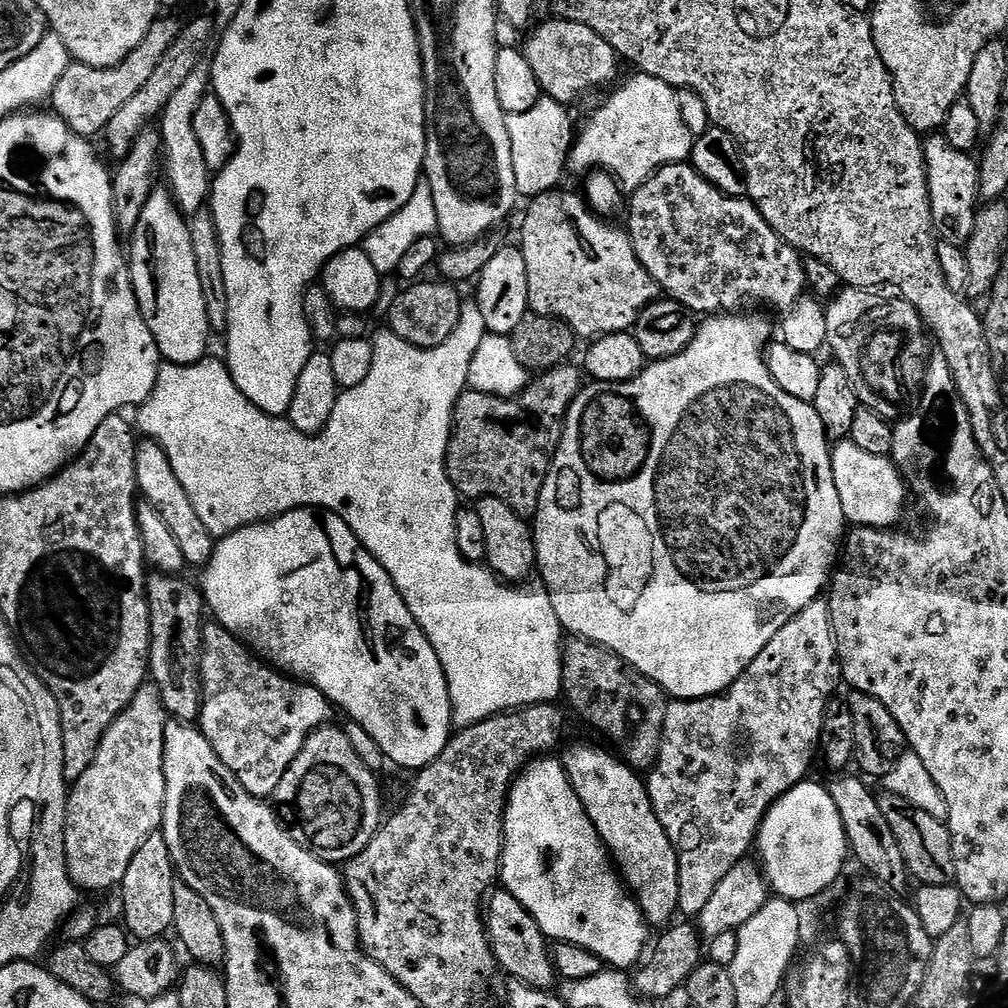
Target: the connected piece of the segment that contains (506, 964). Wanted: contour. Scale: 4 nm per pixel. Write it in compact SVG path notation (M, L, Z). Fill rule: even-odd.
M496 890L486 900L486 927L488 939L492 942L492 952L496 963L512 975L513 981L528 984L531 988L551 989L552 983L557 983L556 968L552 965L550 941L538 922L506 890ZM500 891L500 892L499 892Z

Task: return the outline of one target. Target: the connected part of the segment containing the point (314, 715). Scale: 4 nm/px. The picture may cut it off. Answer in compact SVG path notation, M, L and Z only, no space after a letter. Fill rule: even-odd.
M215 622L202 628L198 679L202 697L200 733L250 794L275 797L282 774L290 770L290 762L298 758L306 738L331 721L333 704L313 684L289 678L273 668Z

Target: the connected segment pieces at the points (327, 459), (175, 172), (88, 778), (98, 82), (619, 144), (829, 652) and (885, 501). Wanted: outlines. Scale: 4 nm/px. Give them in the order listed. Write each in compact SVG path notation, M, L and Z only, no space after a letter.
M472 298L463 301L458 326L454 330L454 334L450 334L450 338L446 338L446 342L442 342L442 346L419 348L413 344L402 342L402 338L398 338L398 334L394 334L390 330L383 331L377 336L371 337L374 362L370 362L370 374L366 374L362 386L343 389L337 395L334 414L330 414L330 422L326 422L324 429L316 433L315 436L302 434L283 416L271 416L258 410L258 406L254 406L254 402L250 402L250 398L246 398L246 394L242 394L242 390L238 390L234 378L228 372L227 363L223 359L212 360L213 358L199 360L197 364L161 363L156 385L152 389L152 397L149 398L147 404L139 405L138 411L135 413L135 415L137 414L134 416L135 427L141 433L144 431L143 435L147 439L160 441L160 445L163 446L170 458L170 466L174 466L174 474L178 474L178 482L182 482L182 490L186 490L186 494L190 494L190 502L194 502L194 510L198 514L198 518L202 518L202 526L206 526L206 530L210 530L210 534L214 538L229 536L251 524L263 524L275 520L277 516L293 512L296 508L324 508L327 512L338 514L338 518L342 518L342 522L346 522L346 526L350 526L350 530L354 530L358 542L362 542L365 550L390 574L390 578L394 582L394 586L398 586L410 614L414 614L414 618L420 629L426 634L430 646L434 646L434 650L438 654L438 662L442 662L442 670L448 679L448 689L452 699L452 722L457 729L469 728L486 718L499 716L502 712L511 712L517 708L529 708L532 704L551 704L559 701L564 690L564 679L562 678L564 649L562 639L560 640L562 629L554 614L554 606L550 602L548 593L540 586L524 588L528 586L513 586L511 583L502 582L491 568L483 563L472 564L461 554L456 541L458 493L450 482L446 470L448 443L452 437L452 415L458 397L469 388L473 392L485 392L491 396L515 398L528 387L530 373L522 366L522 362L518 362L518 358L514 358L514 346L509 337L489 334L486 322L482 322L482 310L478 310L475 299Z
M201 66L182 82L182 86L170 97L170 105L158 117L158 131L162 145L162 176L168 179L167 191L172 194L181 213L191 214L201 211L210 196L210 173L206 166L206 158L202 158L202 146L198 146L198 137L194 135L194 113L198 110L198 102L210 92L210 72Z
M145 682L134 698L122 710L122 714L104 731L98 750L86 766L82 778L71 785L68 793L68 809L64 815L64 841L66 854L64 866L77 889L83 884L109 884L111 889L123 885L126 870L130 870L130 858L138 854L138 846L156 832L164 822L166 802L166 774L164 773L164 726L166 713L160 701L160 691L155 684Z
M157 18L146 30L146 38L130 50L130 54L116 68L95 68L89 64L79 62L69 63L66 74L58 78L58 86L54 86L50 97L51 111L74 134L96 138L103 133L104 127L122 110L122 106L154 75L158 62L166 58L166 50L174 46L174 38L178 38L182 24L181 21L164 20Z
M632 74L628 81L593 114L588 120L588 125L580 132L580 137L572 144L572 153L568 156L568 146L572 140L572 120L568 117L569 109L565 105L559 104L556 100L550 100L542 98L534 106L530 106L530 110L526 110L526 114L514 114L508 116L508 129L510 130L510 146L512 147L512 153L514 154L514 170L516 171L516 190L521 197L531 198L534 196L540 196L543 192L553 191L557 187L556 184L564 176L564 163L567 162L570 167L576 172L584 172L583 174L591 174L597 170L603 170L609 172L616 180L616 183L620 185L621 189L625 193L631 194L645 184L649 178L656 173L659 168L665 168L667 164L679 164L687 161L692 155L692 142L693 136L690 134L690 130L686 130L686 122L682 122L682 113L678 110L678 91L671 88L666 82L662 82L658 78L653 76L645 76L643 74Z
M821 598L806 606L754 658L754 662L744 671L738 679L730 685L719 696L707 696L701 700L672 700L666 710L666 722L662 730L660 739L660 753L656 763L652 765L646 776L648 785L648 797L654 806L654 814L658 814L658 822L662 822L662 830L670 838L670 842L676 851L678 858L678 882L680 883L680 911L679 915L684 918L699 917L702 910L706 910L706 902L710 902L714 890L718 887L718 882L734 870L734 866L739 860L745 859L753 851L756 834L760 831L760 823L764 821L764 815L794 786L798 786L809 775L808 767L812 764L812 755L817 755L820 735L823 732L824 715L827 712L827 706L837 695L836 683L841 683L840 661L836 655L836 636L832 633L832 619L828 613L827 599Z
M845 438L832 448L832 469L834 486L838 486L838 498L842 498L842 510L849 525L862 528L891 529L904 512L904 499L910 492L901 469L887 456L866 454L858 450L851 438Z

